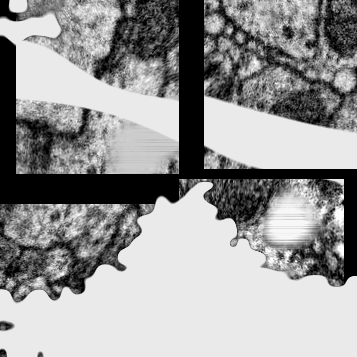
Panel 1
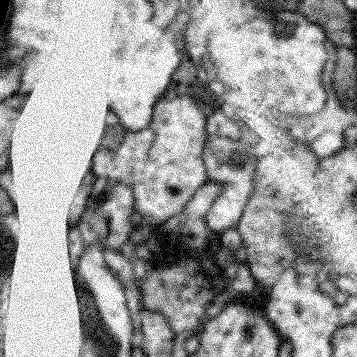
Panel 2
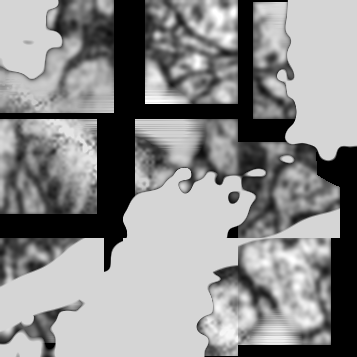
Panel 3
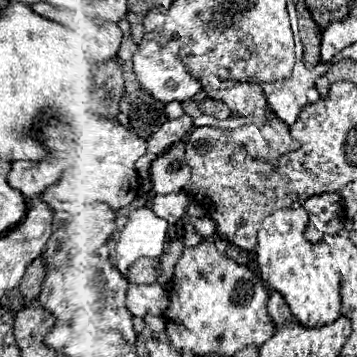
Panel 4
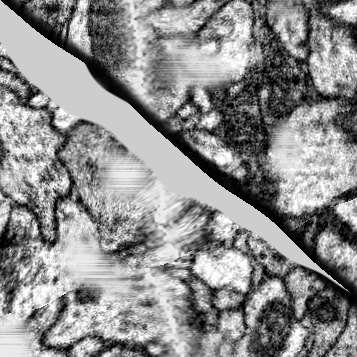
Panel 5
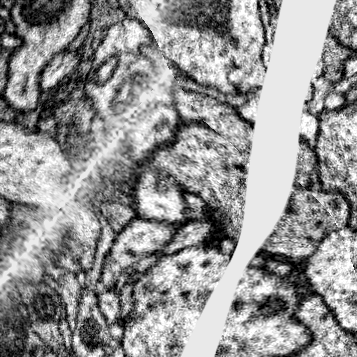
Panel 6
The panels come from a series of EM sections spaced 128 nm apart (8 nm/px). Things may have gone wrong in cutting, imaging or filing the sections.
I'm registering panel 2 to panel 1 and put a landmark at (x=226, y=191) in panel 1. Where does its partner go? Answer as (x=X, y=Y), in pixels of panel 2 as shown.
(x=295, y=228)

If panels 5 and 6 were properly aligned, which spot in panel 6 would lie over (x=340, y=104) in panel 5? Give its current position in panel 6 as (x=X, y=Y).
(x=14, y=132)

